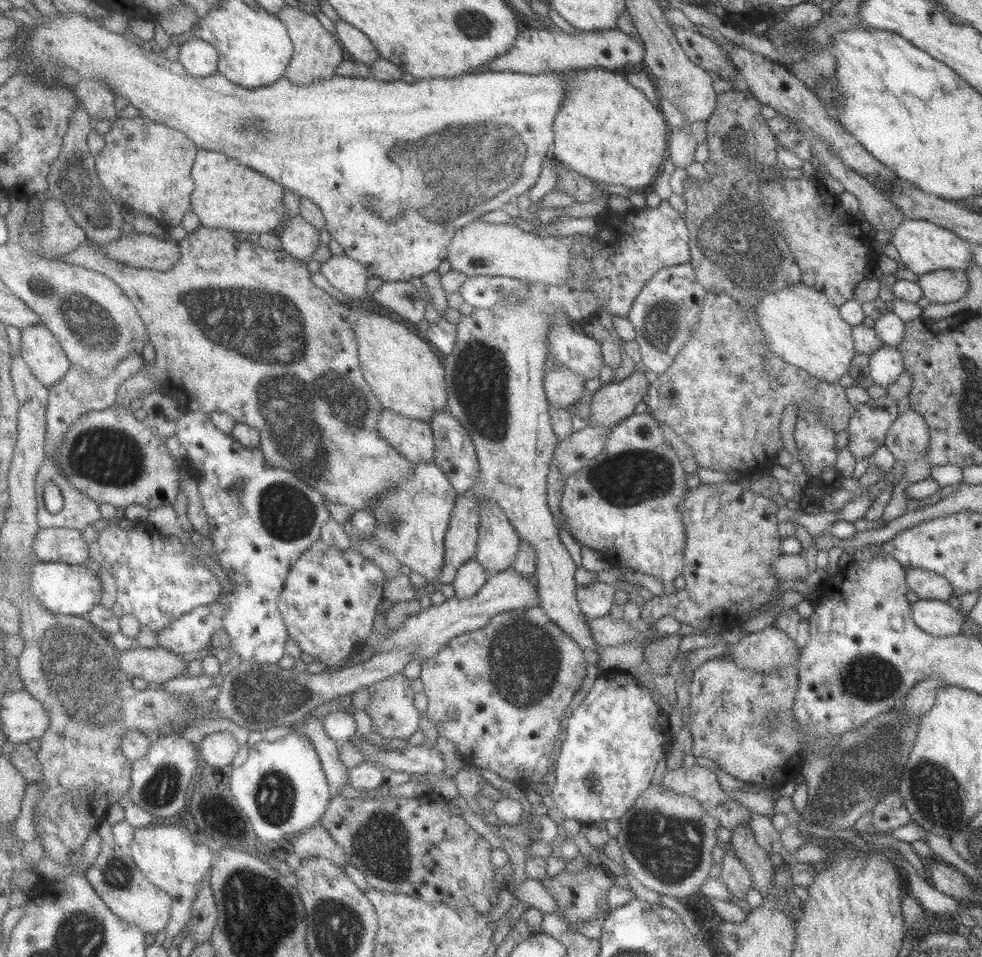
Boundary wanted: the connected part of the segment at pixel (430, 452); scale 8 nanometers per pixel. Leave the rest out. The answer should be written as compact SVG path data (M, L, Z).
M385 409L383 416L380 417L379 426L383 438L412 463L436 461L438 442L430 423Z

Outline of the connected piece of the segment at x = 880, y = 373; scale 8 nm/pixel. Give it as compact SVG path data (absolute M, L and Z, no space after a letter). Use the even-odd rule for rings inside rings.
M882 345L869 356L870 378L872 382L887 389L904 373L904 358L898 348Z

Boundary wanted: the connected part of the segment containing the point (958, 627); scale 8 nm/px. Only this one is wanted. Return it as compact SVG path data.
M918 599L911 604L911 608L916 626L932 636L942 638L963 632L966 614L960 614L946 601Z

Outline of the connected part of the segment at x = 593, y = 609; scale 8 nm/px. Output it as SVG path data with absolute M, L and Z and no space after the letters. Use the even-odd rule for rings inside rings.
M597 580L576 587L578 603L587 619L602 618L614 604L616 586Z

